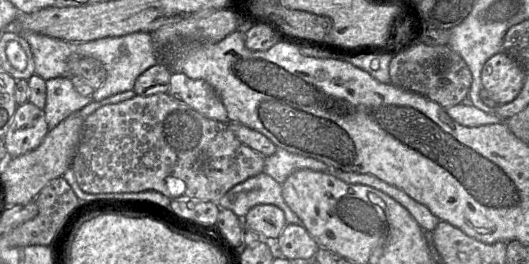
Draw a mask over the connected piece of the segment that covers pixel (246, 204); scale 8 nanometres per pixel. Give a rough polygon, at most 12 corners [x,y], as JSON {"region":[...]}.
{"region":[[264,172],[235,185],[217,204],[245,217],[276,205],[287,224],[303,226],[282,184]]}

